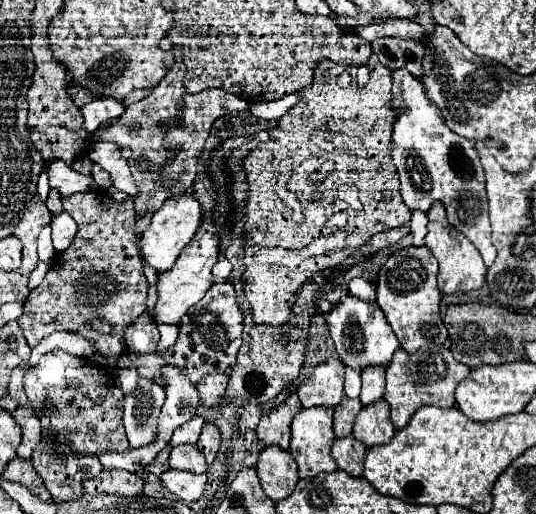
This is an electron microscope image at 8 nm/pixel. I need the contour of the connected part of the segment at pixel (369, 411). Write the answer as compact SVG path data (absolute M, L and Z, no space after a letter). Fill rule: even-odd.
M382 399L372 405L362 407L362 411L356 417L352 435L366 447L390 443L394 437L394 425L390 421L388 403Z

